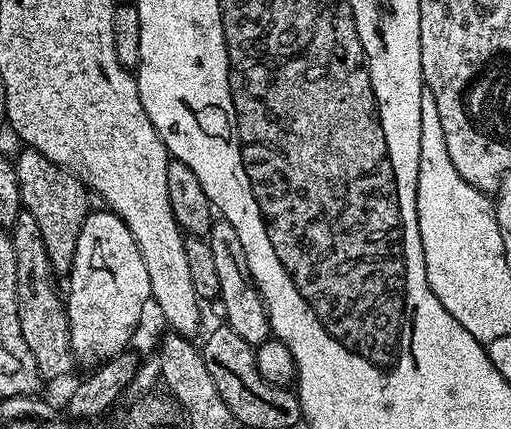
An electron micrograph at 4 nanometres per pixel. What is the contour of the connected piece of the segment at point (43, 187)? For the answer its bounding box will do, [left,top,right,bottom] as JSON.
[16,147,88,273]

